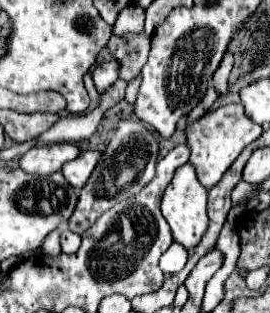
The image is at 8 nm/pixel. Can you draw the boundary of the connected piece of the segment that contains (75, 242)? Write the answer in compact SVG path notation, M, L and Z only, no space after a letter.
M62 230L62 236L60 236L60 244L62 244L62 252L76 252L78 246L80 246L80 236L70 232L70 230Z

